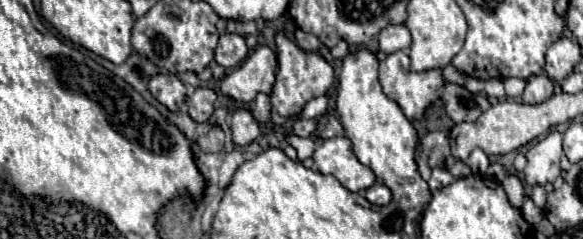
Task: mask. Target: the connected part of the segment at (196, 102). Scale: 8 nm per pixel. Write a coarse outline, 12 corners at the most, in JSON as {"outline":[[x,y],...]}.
{"outline":[[209,87],[195,89],[187,101],[191,119],[205,123],[215,111]]}

